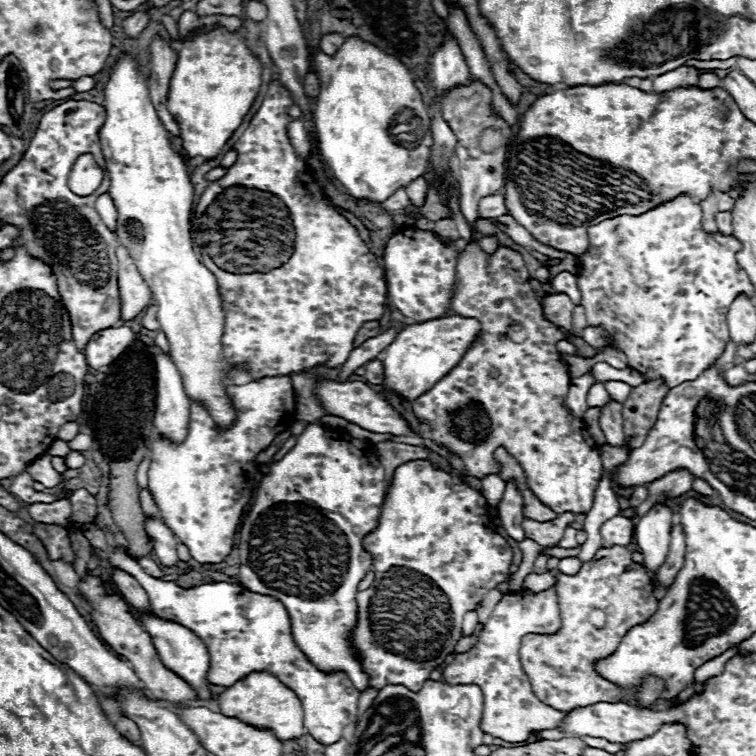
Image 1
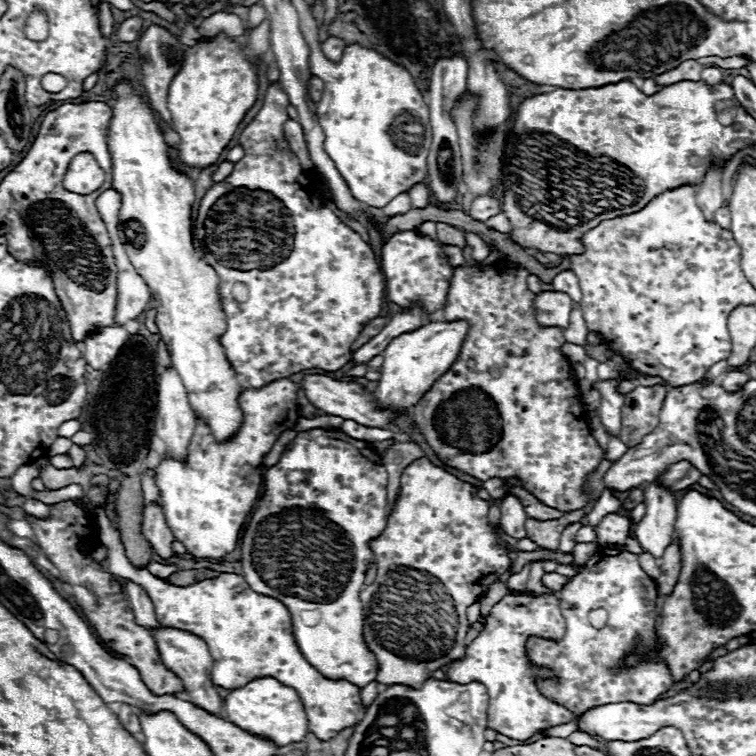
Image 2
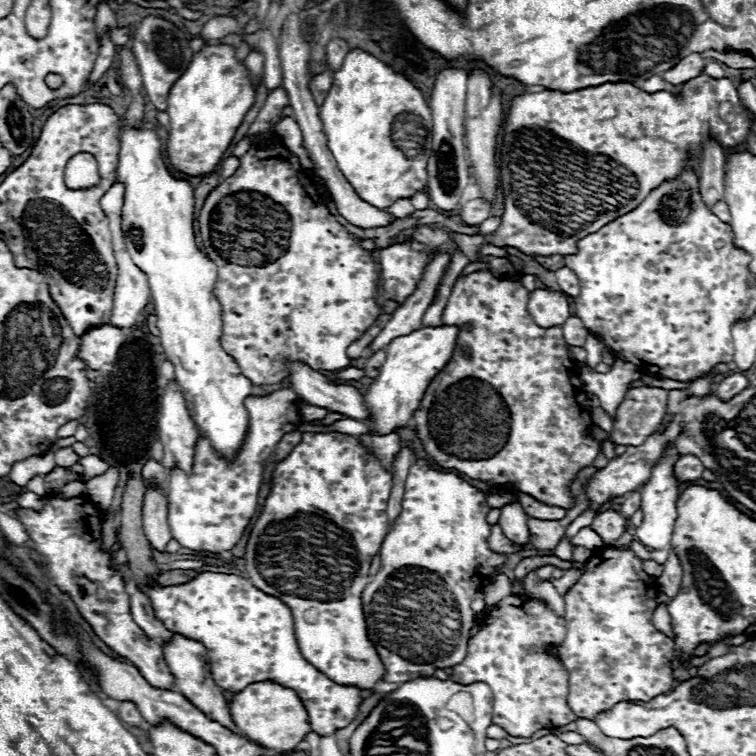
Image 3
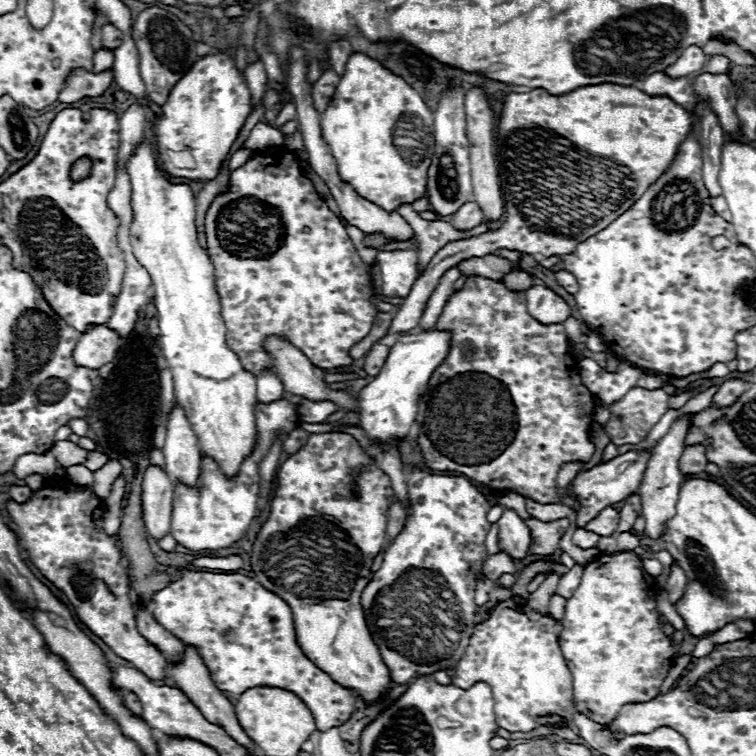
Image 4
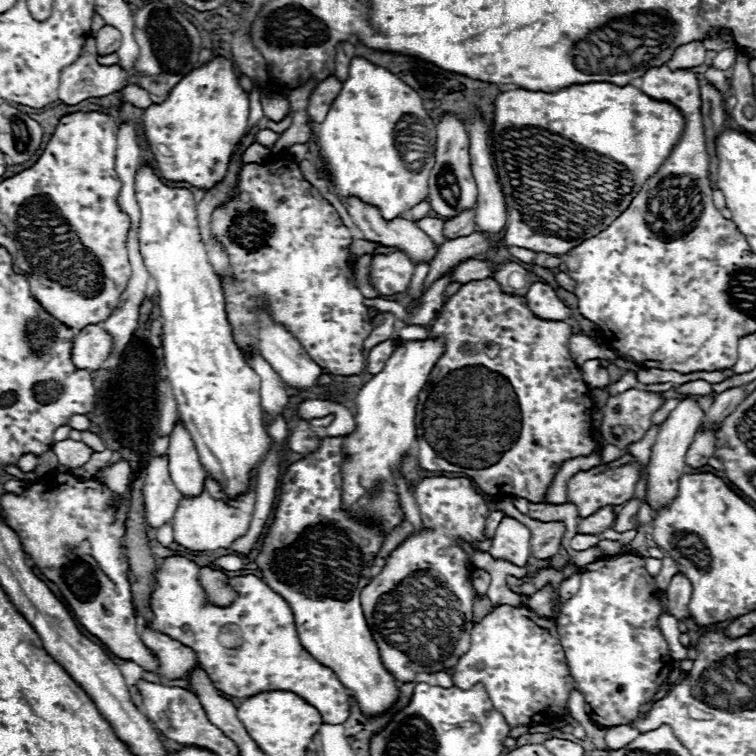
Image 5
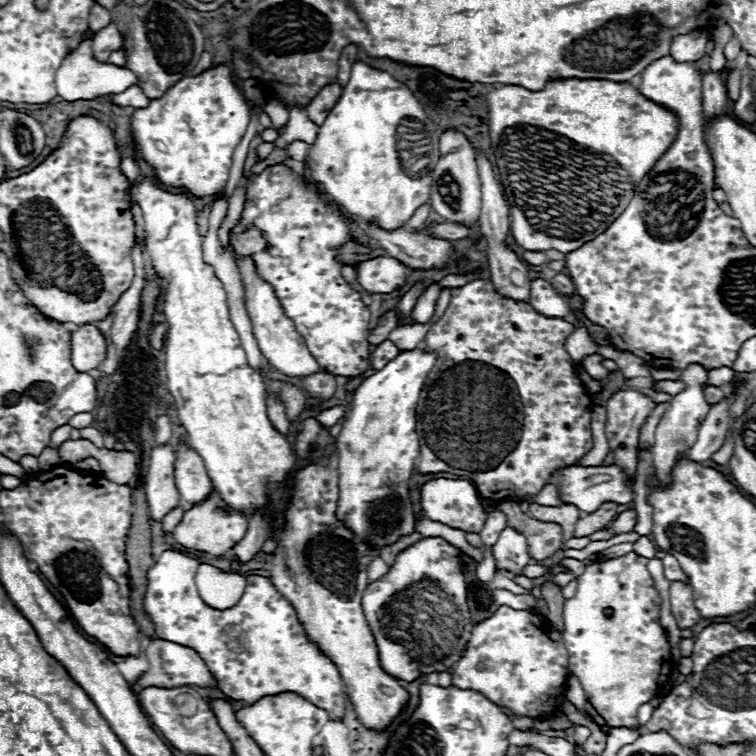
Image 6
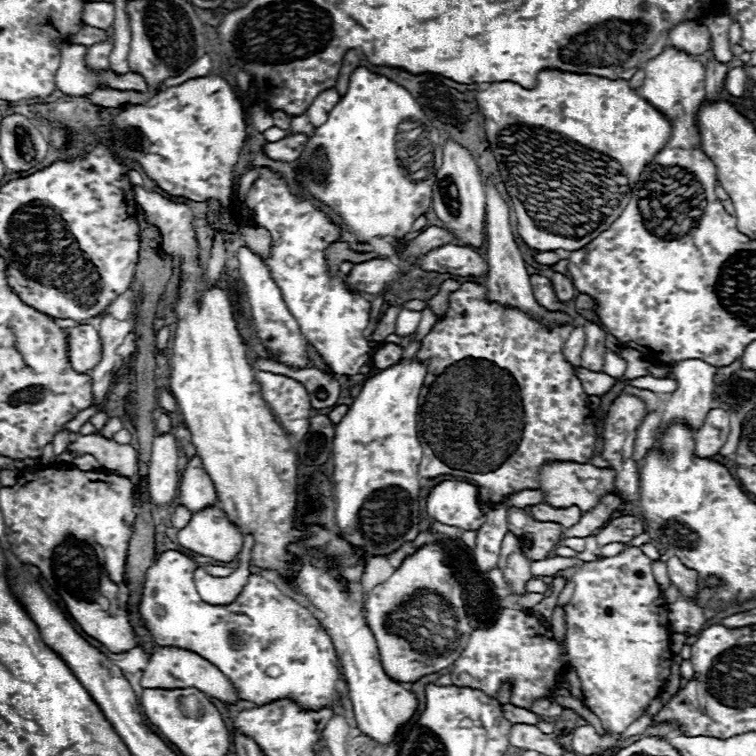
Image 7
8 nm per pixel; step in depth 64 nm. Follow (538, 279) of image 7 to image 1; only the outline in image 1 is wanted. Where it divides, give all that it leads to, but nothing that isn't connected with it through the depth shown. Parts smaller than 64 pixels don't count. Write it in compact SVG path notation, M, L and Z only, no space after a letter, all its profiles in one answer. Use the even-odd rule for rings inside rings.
M548 294L544 298L542 308L544 308L546 320L556 324L558 328L572 330L572 310L574 310L574 304L570 302L570 298L566 298L566 294Z

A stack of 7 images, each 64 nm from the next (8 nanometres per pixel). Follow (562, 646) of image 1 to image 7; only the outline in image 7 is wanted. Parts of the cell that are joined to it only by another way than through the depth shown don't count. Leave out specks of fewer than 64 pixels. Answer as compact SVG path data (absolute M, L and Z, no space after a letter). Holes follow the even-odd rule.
M630 548L612 558L586 562L572 574L570 580L576 584L574 596L568 604L564 604L568 624L564 648L568 654L568 666L576 670L582 680L584 704L600 718L604 730L612 734L624 732L634 720L638 720L644 708L648 708L648 704L660 694L670 678L672 650L668 610L664 594L652 576L650 564L652 560L636 548Z

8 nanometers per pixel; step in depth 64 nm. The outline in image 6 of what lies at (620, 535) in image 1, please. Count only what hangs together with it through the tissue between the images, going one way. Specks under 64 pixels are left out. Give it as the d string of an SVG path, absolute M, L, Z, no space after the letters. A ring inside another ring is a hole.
M606 502L606 504L602 504L596 512L586 514L584 518L580 518L580 520L576 522L574 536L590 536L590 534L594 534L594 532L606 528L606 526L618 516L616 508L618 508L618 504Z

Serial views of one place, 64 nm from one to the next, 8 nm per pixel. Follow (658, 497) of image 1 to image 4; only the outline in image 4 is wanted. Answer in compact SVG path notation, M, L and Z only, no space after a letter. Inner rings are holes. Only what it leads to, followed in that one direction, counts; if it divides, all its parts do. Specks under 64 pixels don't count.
M692 446L692 448L686 448L680 462L678 462L678 468L684 476L694 476L694 474L700 474L704 472L706 468L706 458L704 458L706 450L702 446Z

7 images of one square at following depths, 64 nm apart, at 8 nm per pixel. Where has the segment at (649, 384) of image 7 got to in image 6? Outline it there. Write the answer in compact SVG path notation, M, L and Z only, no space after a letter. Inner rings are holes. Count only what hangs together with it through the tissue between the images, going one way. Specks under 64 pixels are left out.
M664 380L664 382L658 382L656 384L658 386L658 390L662 390L662 392L668 392L668 394L680 394L684 388L686 388L686 384L682 384L682 382L672 382L672 380Z

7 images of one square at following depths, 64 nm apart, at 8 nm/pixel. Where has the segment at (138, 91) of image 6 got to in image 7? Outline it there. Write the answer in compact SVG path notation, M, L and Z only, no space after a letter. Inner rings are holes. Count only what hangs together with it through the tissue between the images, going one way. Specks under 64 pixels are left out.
M98 88L94 94L88 96L88 100L104 108L118 108L126 104L144 104L148 100L148 94L134 90L100 90Z

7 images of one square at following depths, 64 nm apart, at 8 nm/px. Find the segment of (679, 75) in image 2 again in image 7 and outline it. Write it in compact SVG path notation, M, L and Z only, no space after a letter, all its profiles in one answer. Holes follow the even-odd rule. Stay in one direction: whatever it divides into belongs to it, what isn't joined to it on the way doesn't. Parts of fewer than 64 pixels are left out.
M684 22L670 32L670 46L688 56L700 56L710 50L710 32L702 22Z

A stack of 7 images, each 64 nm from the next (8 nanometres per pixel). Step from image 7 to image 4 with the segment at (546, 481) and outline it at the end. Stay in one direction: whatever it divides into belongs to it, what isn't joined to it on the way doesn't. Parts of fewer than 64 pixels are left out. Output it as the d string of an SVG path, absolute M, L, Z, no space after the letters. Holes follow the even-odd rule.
M628 450L626 454L620 454L606 464L594 466L588 472L580 472L572 482L572 490L580 498L580 504L582 504L580 512L576 516L576 528L584 528L592 518L598 516L600 510L604 510L606 506L610 506L614 502L620 502L620 500L628 498L630 494L634 494L642 484L642 478L644 478L650 456L652 456L652 450L646 450L646 452Z

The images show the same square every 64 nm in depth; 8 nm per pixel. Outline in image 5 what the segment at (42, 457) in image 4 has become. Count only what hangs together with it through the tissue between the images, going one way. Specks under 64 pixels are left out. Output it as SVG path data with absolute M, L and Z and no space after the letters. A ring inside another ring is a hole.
M24 454L24 456L18 460L16 466L18 466L22 472L34 472L38 464L40 464L40 460L38 460L36 454Z

